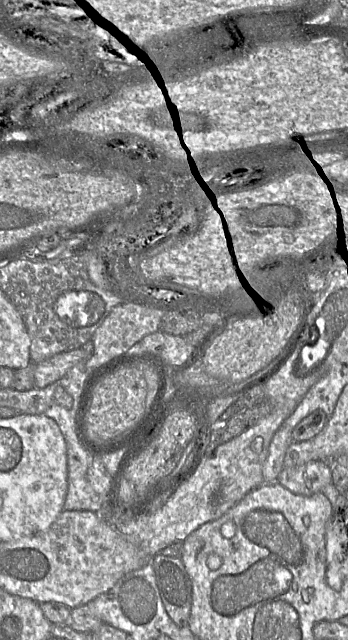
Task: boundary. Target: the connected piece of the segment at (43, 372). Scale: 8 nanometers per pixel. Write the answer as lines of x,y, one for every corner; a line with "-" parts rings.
88,341
78,349
58,353
37,364
32,364
35,386
44,388
57,383
71,368
83,365
92,354
92,350
92,344

